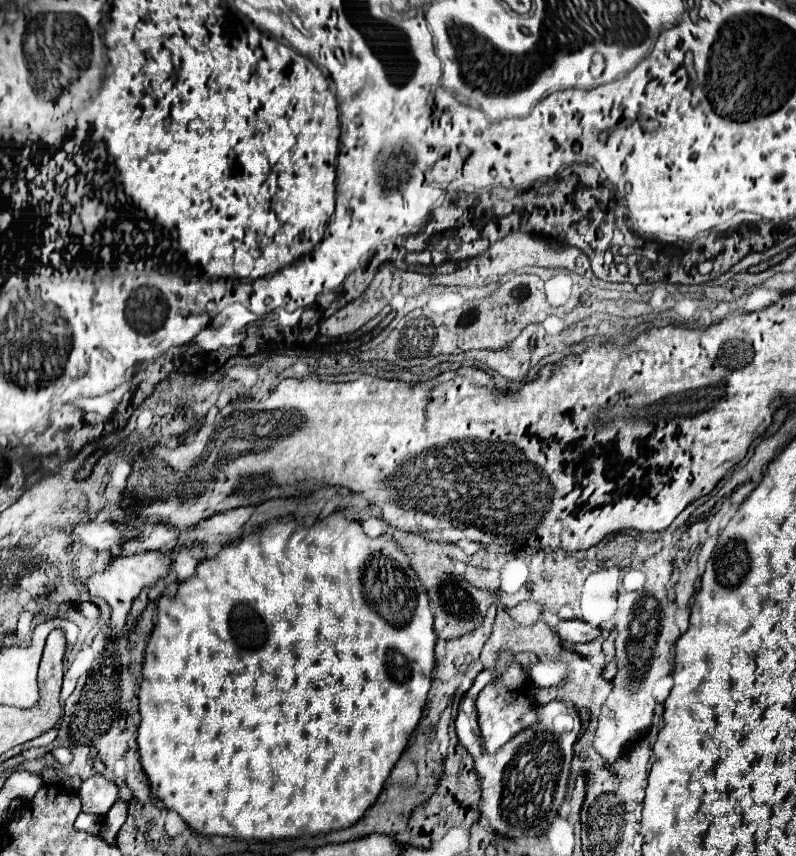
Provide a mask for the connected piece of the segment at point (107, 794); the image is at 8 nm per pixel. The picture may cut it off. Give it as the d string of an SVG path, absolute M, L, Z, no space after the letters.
M95 774L87 780L83 780L81 790L79 790L79 798L83 804L83 812L97 814L103 818L111 810L111 806L117 802L119 788L115 782L107 780L105 776Z

